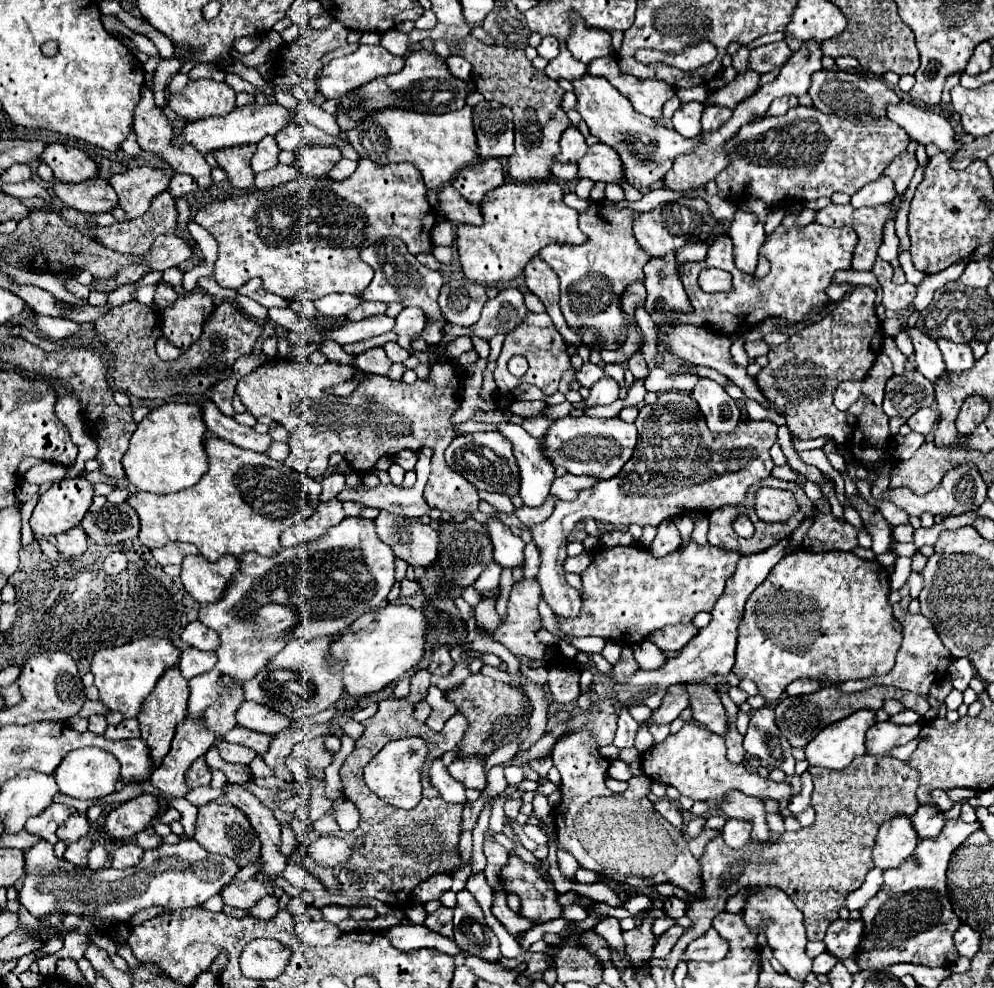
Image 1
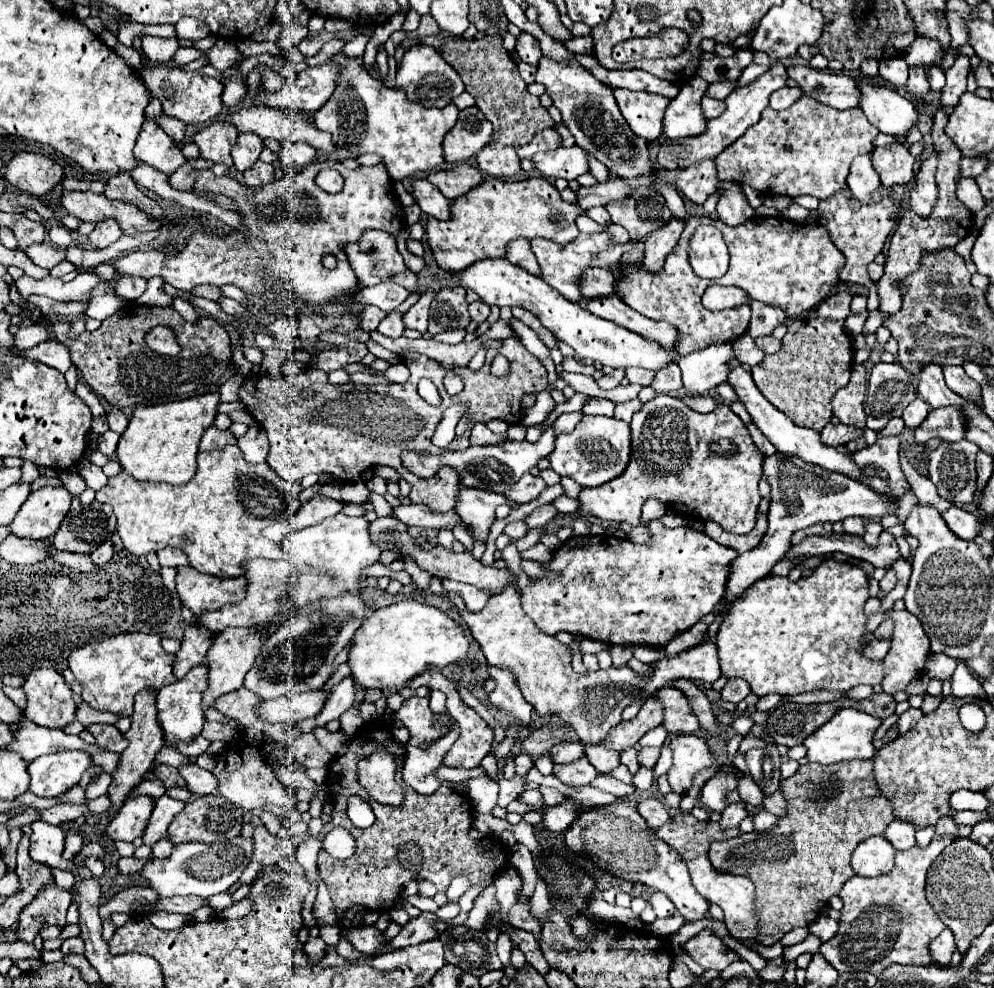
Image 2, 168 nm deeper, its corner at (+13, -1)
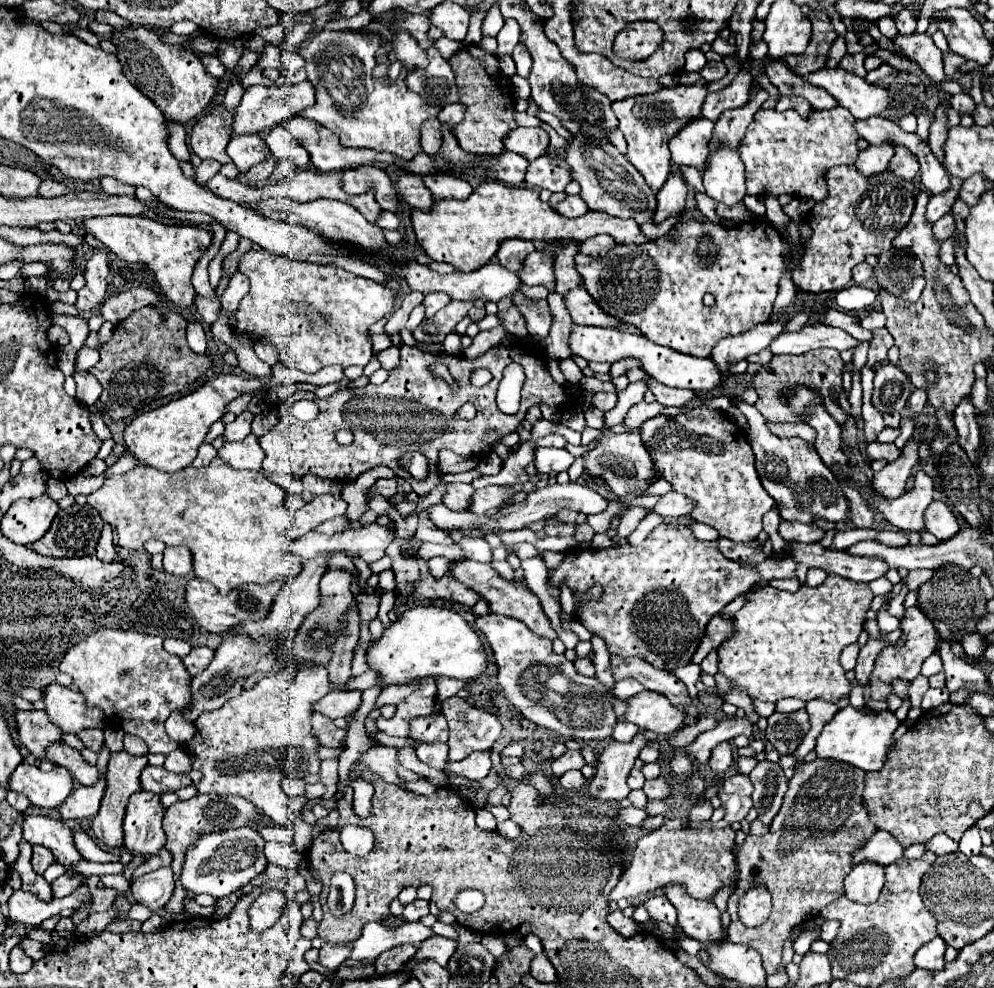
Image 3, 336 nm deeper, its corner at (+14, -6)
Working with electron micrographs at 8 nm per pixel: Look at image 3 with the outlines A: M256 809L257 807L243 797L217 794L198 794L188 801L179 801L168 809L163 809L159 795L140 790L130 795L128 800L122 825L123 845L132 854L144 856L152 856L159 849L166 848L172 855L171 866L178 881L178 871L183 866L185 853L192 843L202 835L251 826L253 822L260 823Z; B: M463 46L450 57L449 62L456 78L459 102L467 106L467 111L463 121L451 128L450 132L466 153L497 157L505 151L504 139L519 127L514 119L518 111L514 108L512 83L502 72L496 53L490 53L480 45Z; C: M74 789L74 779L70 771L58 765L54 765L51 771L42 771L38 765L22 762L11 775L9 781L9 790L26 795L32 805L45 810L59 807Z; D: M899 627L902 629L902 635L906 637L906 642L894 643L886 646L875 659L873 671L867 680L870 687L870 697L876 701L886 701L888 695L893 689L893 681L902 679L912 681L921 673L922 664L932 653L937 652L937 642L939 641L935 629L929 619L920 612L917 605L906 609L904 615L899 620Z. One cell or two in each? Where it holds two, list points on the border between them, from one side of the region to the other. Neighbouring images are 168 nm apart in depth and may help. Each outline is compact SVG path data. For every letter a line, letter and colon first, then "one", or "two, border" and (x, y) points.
A: two, border (165, 809), (162, 817), (162, 827), (166, 838), (164, 847)
B: one
C: one
D: one

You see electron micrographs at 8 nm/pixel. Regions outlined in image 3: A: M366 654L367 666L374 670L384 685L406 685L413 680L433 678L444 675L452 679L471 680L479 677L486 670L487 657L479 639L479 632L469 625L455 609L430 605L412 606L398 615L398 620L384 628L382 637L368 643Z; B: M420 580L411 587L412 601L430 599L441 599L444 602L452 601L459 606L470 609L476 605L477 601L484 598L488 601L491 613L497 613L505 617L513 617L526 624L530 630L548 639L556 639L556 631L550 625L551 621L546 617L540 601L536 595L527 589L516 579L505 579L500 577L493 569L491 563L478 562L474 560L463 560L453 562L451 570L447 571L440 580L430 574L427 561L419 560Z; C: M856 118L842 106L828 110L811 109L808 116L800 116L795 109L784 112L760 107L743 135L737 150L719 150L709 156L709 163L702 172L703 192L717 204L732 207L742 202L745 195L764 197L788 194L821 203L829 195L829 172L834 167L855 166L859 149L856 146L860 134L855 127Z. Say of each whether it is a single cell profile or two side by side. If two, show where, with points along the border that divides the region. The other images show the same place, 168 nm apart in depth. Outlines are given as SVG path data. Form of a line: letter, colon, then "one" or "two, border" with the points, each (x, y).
A: one
B: two, border (449, 571), (453, 578), (472, 588), (480, 598)
C: two, border (737, 150), (738, 157), (742, 163), (744, 185), (747, 193)

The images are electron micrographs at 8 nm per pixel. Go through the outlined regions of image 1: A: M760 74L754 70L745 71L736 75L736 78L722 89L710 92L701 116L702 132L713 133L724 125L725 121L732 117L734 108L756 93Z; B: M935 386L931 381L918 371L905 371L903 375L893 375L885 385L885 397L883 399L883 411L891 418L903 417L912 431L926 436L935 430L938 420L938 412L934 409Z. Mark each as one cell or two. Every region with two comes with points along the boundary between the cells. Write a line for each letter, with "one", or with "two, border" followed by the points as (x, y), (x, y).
A: two, border (706, 105), (717, 104), (733, 109)
B: two, border (933, 407), (919, 408), (906, 419)

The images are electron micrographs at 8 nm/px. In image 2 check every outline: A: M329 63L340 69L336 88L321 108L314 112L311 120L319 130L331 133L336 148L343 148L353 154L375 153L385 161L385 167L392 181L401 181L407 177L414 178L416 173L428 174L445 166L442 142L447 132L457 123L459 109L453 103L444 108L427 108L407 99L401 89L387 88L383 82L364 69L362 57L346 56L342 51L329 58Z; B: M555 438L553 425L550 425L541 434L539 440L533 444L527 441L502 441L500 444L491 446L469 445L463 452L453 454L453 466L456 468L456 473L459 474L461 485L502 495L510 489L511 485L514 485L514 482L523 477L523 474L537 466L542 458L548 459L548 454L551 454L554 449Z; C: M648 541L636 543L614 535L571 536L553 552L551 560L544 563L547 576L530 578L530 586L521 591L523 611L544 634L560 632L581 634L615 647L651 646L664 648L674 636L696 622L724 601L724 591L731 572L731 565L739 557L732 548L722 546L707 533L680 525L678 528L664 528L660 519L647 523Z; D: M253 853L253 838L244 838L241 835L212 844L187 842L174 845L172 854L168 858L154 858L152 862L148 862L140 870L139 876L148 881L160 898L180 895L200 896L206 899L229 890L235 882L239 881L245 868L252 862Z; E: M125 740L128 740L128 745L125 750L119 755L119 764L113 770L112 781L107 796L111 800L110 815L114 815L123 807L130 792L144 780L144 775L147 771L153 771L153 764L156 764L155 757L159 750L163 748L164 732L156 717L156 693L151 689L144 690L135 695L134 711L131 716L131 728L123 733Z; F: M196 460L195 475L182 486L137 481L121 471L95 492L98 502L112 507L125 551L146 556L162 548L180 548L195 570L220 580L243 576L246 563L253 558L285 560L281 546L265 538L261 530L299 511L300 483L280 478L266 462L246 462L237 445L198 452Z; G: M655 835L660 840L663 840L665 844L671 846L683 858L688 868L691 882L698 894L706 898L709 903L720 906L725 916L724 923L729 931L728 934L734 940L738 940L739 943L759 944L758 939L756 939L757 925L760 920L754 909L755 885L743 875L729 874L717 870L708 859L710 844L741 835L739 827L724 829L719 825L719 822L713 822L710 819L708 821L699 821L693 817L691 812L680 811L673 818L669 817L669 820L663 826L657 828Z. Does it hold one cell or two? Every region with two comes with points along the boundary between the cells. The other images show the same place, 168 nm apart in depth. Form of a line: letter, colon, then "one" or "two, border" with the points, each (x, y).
A: one
B: one
C: one
D: one
E: one
F: one
G: one

